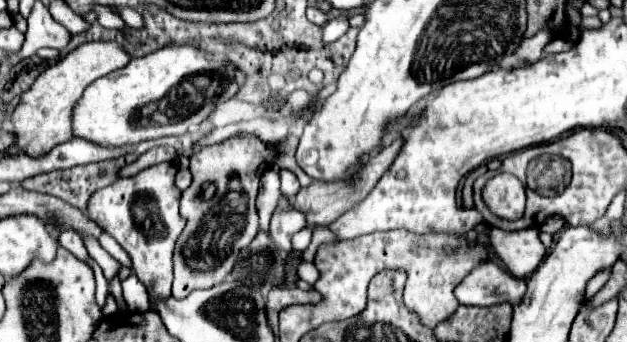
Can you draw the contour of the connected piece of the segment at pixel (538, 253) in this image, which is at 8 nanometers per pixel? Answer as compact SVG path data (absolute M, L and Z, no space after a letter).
M492 228L486 246L510 274L530 274L546 254L538 234L538 228L526 228L520 232L502 232Z

